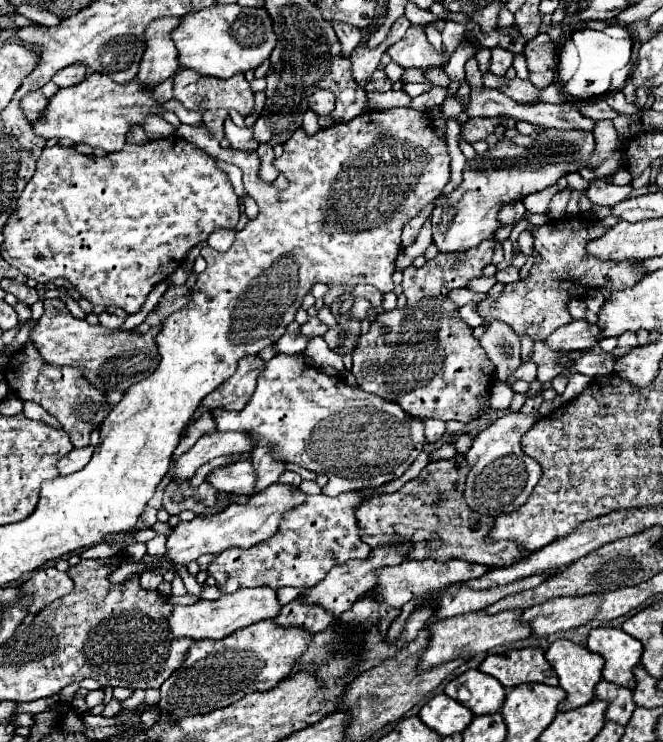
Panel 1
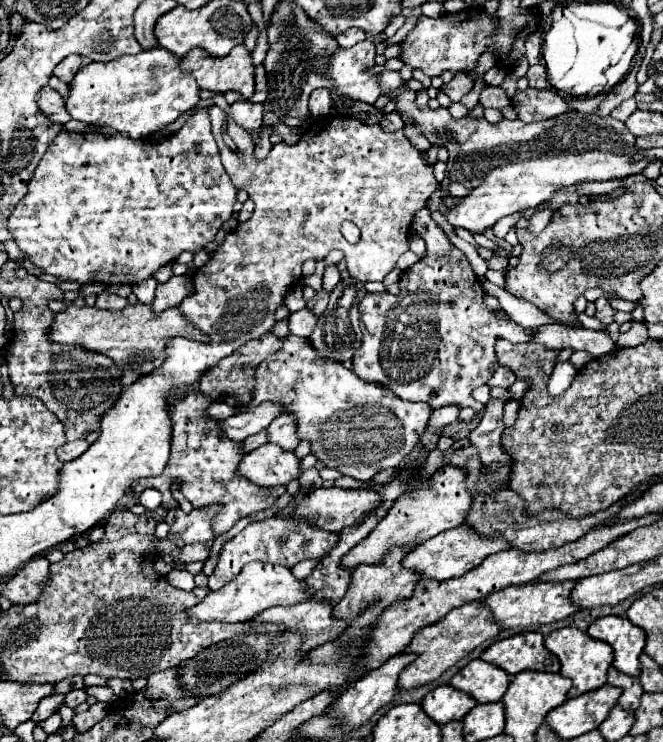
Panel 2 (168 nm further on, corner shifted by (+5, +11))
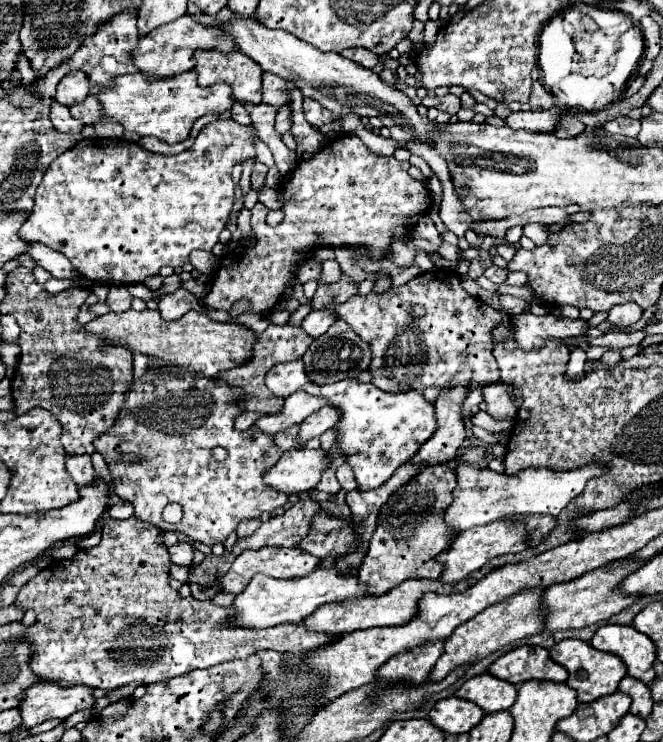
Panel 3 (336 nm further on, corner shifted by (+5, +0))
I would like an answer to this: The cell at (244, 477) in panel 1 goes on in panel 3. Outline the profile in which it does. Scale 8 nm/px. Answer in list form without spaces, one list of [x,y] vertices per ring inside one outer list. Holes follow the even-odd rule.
[[[292,449],[282,453],[280,461],[266,471],[264,481],[282,491],[282,493],[302,493],[302,491],[312,491],[320,477],[322,471],[330,465],[330,453],[320,449]]]

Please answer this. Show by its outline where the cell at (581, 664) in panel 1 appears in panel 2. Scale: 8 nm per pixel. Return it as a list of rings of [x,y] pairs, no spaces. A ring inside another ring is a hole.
[[[574,626],[562,628],[562,630],[554,630],[550,636],[546,636],[544,644],[560,660],[560,674],[572,680],[572,688],[568,692],[568,698],[576,698],[578,694],[596,690],[596,688],[606,684],[606,670],[610,668],[612,656],[614,656],[612,648],[608,644],[590,638],[588,634],[580,632]]]

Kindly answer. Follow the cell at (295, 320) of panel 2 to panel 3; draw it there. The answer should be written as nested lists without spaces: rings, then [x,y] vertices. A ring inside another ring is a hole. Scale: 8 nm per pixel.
[[[314,309],[312,313],[306,315],[306,319],[302,321],[302,327],[308,335],[312,337],[320,337],[328,331],[328,327],[336,321],[336,315],[334,311],[330,309]]]

